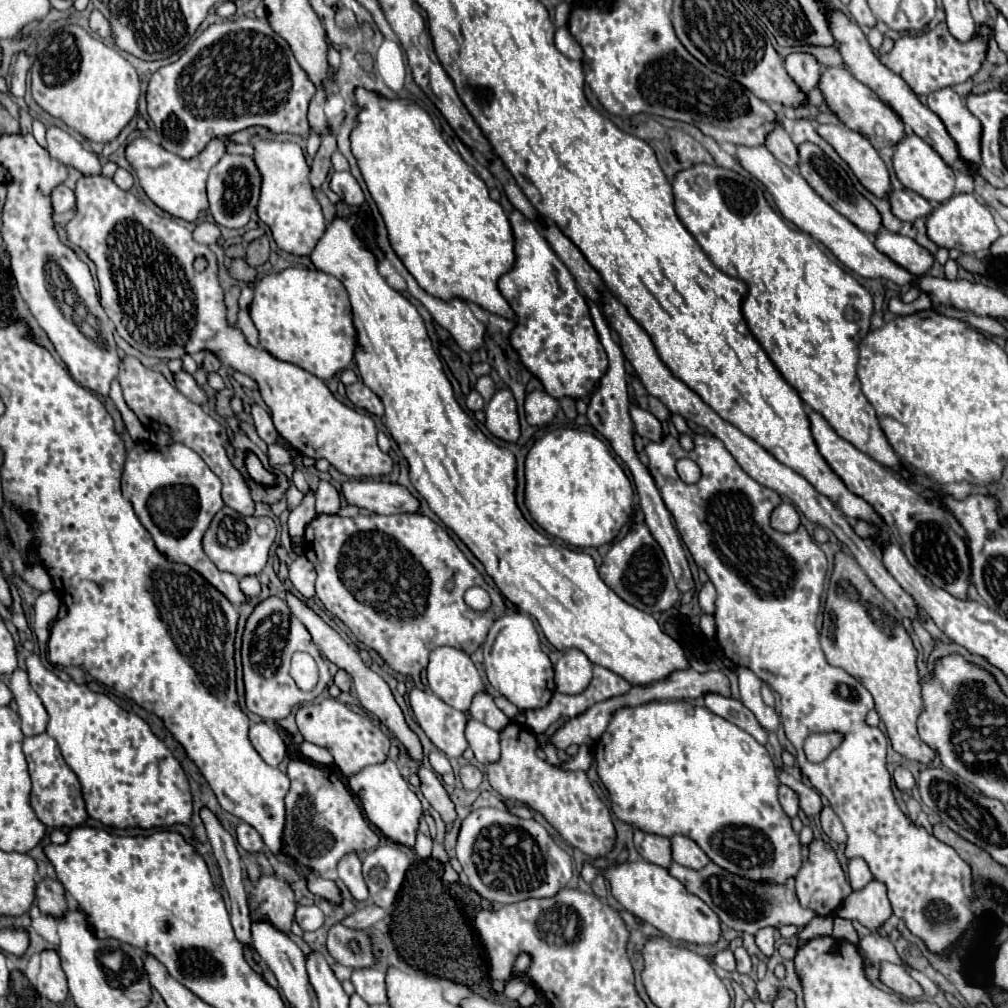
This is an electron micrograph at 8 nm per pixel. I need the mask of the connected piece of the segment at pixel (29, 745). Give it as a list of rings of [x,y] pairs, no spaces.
[[[39,734],[25,738],[23,742],[23,752],[29,764],[29,774],[33,780],[33,790],[31,790],[31,806],[37,814],[37,818],[49,826],[49,828],[75,828],[85,824],[87,820],[87,810],[85,802],[81,796],[81,786],[73,770],[65,764],[57,742],[49,734]]]

